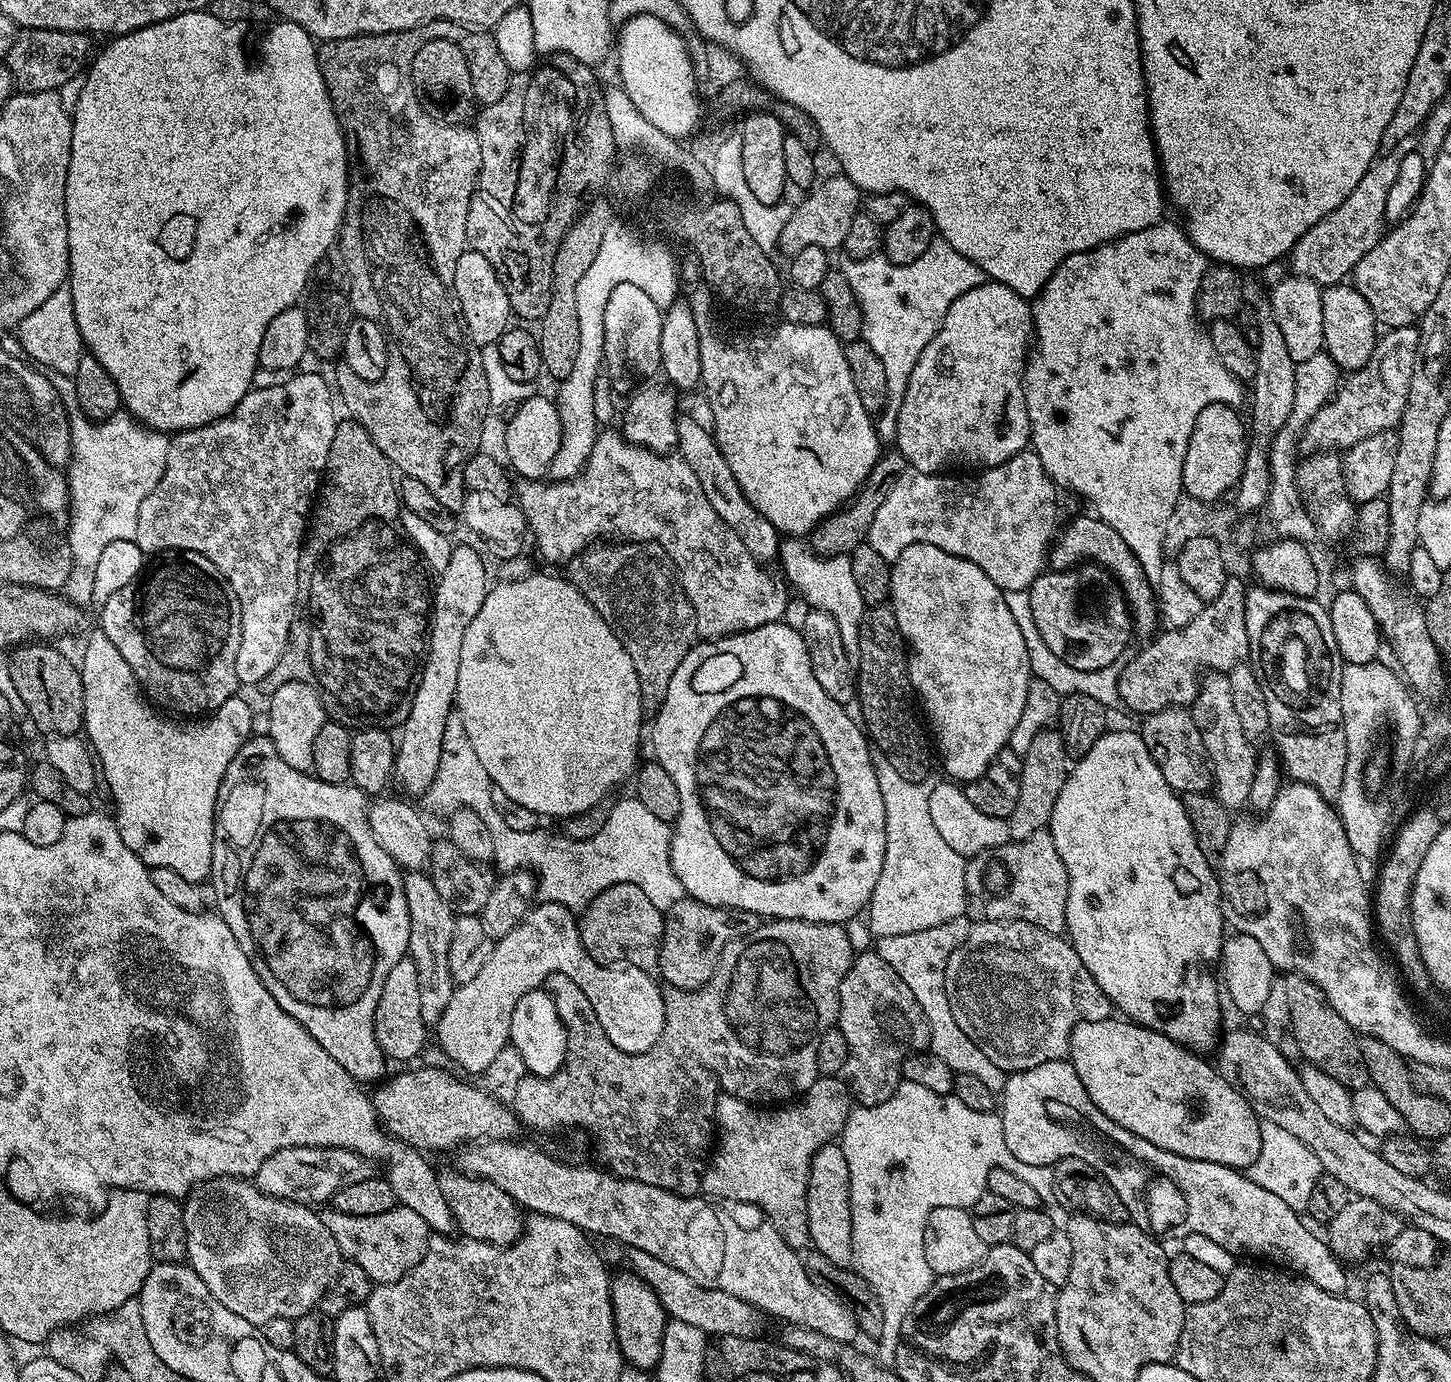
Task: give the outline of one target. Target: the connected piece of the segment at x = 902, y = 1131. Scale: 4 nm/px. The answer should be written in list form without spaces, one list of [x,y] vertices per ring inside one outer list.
[[[904,1080],[894,1090],[894,1094],[890,1094],[890,1098],[886,1098],[886,1102],[878,1102],[878,1106],[856,1106],[849,1111],[848,1121],[844,1124],[844,1131],[838,1137],[838,1143],[842,1154],[846,1158],[846,1166],[850,1170],[850,1222],[852,1223],[852,1262],[851,1267],[856,1273],[866,1281],[874,1290],[874,1294],[878,1298],[878,1302],[882,1306],[882,1334],[878,1337],[880,1344],[879,1359],[885,1365],[892,1366],[896,1363],[896,1353],[901,1347],[900,1331],[906,1328],[909,1323],[908,1315],[914,1306],[914,1302],[918,1302],[918,1298],[922,1298],[922,1294],[926,1294],[926,1290],[930,1290],[934,1279],[930,1266],[926,1263],[926,1250],[924,1249],[924,1231],[926,1230],[926,1218],[938,1206],[954,1206],[955,1208],[971,1209],[973,1204],[978,1202],[978,1198],[982,1198],[988,1191],[988,1175],[990,1170],[995,1168],[1005,1168],[1010,1170],[1010,1174],[1014,1174],[1018,1178],[1022,1178],[1022,1182],[1034,1186],[1041,1202],[1055,1201],[1054,1194],[1054,1174],[1049,1166],[1030,1166],[1026,1162],[1018,1162],[1018,1158],[1014,1158],[1014,1154],[1010,1154],[1010,1150],[1006,1146],[1006,1138],[1002,1130],[1002,1122],[999,1115],[995,1111],[983,1112],[982,1110],[970,1110],[970,1106],[958,1102],[958,1098],[951,1094],[939,1096],[934,1094],[934,1090],[926,1090],[926,1086],[918,1086],[918,1082],[910,1082]]]

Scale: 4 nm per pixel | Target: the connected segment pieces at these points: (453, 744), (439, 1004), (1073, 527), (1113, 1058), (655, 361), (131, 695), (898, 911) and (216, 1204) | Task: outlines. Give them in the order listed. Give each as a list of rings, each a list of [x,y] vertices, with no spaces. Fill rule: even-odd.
[[[452,714],[446,722],[446,734],[442,734],[442,758],[438,758],[438,770],[434,774],[434,782],[422,794],[422,801],[432,812],[437,812],[441,818],[447,818],[459,808],[469,808],[486,822],[490,829],[490,838],[494,842],[494,854],[491,863],[496,864],[495,871],[503,874],[513,870],[527,870],[533,874],[538,874],[536,881],[536,894],[543,903],[561,904],[573,910],[582,910],[602,890],[610,886],[618,886],[622,882],[630,882],[638,886],[641,897],[648,900],[660,911],[660,914],[667,913],[669,908],[674,906],[674,902],[685,899],[686,893],[682,882],[678,882],[678,874],[674,874],[674,866],[670,862],[670,846],[672,845],[672,828],[662,818],[657,818],[655,814],[650,814],[646,806],[635,798],[629,800],[616,800],[610,810],[610,816],[602,830],[595,836],[585,840],[552,840],[549,844],[544,844],[544,828],[537,827],[532,832],[526,830],[514,830],[499,812],[495,804],[496,792],[490,774],[486,774],[482,761],[478,759],[478,754],[474,746],[470,746],[470,738],[466,738],[466,726],[462,726],[462,718],[459,714]]]
[[[420,870],[403,873],[404,893],[408,907],[408,951],[407,955],[418,966],[418,990],[422,997],[422,1022],[435,1026],[446,1010],[454,991],[454,981],[450,974],[448,955],[456,929],[456,913],[438,894],[431,875]],[[424,875],[424,876],[423,876]]]
[[[1094,514],[1088,516],[1076,516],[1068,525],[1063,525],[1062,531],[1053,539],[1050,551],[1046,557],[1046,564],[1051,571],[1066,572],[1077,566],[1091,562],[1112,573],[1124,594],[1124,603],[1127,604],[1132,617],[1132,627],[1144,638],[1151,637],[1157,631],[1158,621],[1158,597],[1152,585],[1146,578],[1134,550],[1126,546],[1126,542],[1113,528],[1106,526]],[[1064,532],[1064,533],[1063,533]],[[1156,628],[1156,629],[1155,629]]]
[[[1109,1018],[1098,1022],[1084,1020],[1074,1026],[1068,1047],[1068,1056],[1074,1070],[1078,1070],[1078,1078],[1082,1078],[1082,1086],[1086,1086],[1086,1094],[1090,1094],[1090,1102],[1094,1102],[1094,1106],[1098,1106],[1098,1110],[1102,1110],[1102,1114],[1106,1114],[1106,1118],[1110,1118],[1110,1122],[1118,1122],[1118,1126],[1122,1126],[1122,1130],[1130,1130],[1130,1134],[1134,1134],[1138,1138],[1146,1138],[1146,1142],[1154,1142],[1154,1146],[1158,1146],[1162,1150],[1170,1150],[1170,1154],[1178,1154],[1182,1158],[1201,1160],[1202,1162],[1214,1162],[1227,1168],[1246,1170],[1252,1165],[1254,1158],[1258,1158],[1258,1150],[1262,1146],[1261,1117],[1257,1116],[1256,1111],[1249,1106],[1247,1098],[1241,1092],[1237,1092],[1235,1084],[1222,1079],[1215,1067],[1209,1061],[1208,1064],[1204,1061],[1207,1059],[1203,1055],[1166,1038],[1166,1034],[1158,1034],[1154,1030],[1142,1027],[1141,1024],[1132,1023],[1127,1018]]]
[[[614,288],[603,308],[602,350],[605,373],[614,384],[626,382],[634,376],[648,376],[659,371],[662,320],[662,310],[645,291]]]
[[[96,630],[93,632],[92,637],[87,637],[86,654],[84,655],[82,666],[79,668],[82,686],[84,687],[84,726],[82,732],[94,753],[95,759],[98,761],[98,768],[102,773],[103,783],[105,780],[108,783],[109,790],[112,791],[112,800],[116,803],[114,819],[118,830],[122,834],[122,842],[126,842],[126,846],[130,846],[130,850],[134,850],[134,854],[138,854],[140,861],[150,870],[154,868],[174,870],[174,874],[182,874],[182,878],[186,878],[186,882],[191,884],[207,881],[212,875],[218,790],[222,786],[222,778],[226,774],[226,766],[230,766],[230,762],[234,762],[234,754],[238,754],[241,746],[252,736],[251,720],[254,708],[243,700],[243,695],[237,694],[226,702],[222,702],[222,706],[216,709],[215,712],[205,715],[203,718],[193,719],[191,722],[184,722],[188,724],[175,724],[172,720],[163,720],[159,716],[161,713],[142,695],[142,689],[136,683],[130,666],[126,666],[126,658],[122,658],[122,654],[118,654],[117,648],[114,647],[114,642],[110,642],[110,638],[106,638],[106,634],[102,631]]]
[[[873,755],[872,765],[878,774],[878,790],[882,790],[882,806],[886,808],[886,858],[882,858],[882,874],[878,874],[878,886],[866,909],[868,928],[873,937],[913,934],[914,931],[928,930],[951,919],[965,915],[964,907],[970,904],[964,877],[965,857],[959,856],[938,834],[934,821],[930,818],[931,787],[927,783],[907,780],[890,766],[885,756]]]
[[[219,1176],[217,1180],[208,1180],[205,1184],[197,1184],[187,1196],[183,1197],[182,1207],[186,1226],[187,1263],[196,1271],[198,1278],[202,1278],[202,1282],[206,1282],[206,1290],[210,1290],[210,1294],[214,1294],[214,1298],[218,1298],[218,1302],[222,1302],[222,1306],[226,1306],[226,1310],[234,1310],[234,1314],[238,1314],[238,1318],[246,1318],[246,1322],[259,1326],[270,1322],[270,1318],[286,1318],[291,1321],[298,1319],[302,1314],[313,1311],[319,1305],[322,1294],[326,1294],[326,1290],[340,1272],[342,1257],[338,1250],[338,1242],[334,1242],[334,1237],[330,1234],[330,1230],[326,1230],[319,1215],[307,1204],[295,1204],[289,1200],[279,1200],[268,1196],[265,1192],[260,1192],[255,1183],[249,1182],[247,1179]]]

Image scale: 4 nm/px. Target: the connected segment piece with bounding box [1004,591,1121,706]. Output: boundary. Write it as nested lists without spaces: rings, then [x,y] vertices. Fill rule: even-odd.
[[[1027,591],[1005,592],[1004,597],[1006,607],[1010,609],[1010,615],[1014,618],[1014,622],[1018,622],[1018,630],[1022,630],[1022,639],[1026,641],[1026,650],[1030,658],[1030,670],[1035,679],[1054,686],[1054,690],[1058,690],[1061,697],[1070,694],[1090,694],[1090,698],[1098,698],[1098,702],[1102,702],[1105,706],[1112,706],[1112,703],[1115,705],[1119,701],[1118,678],[1121,669],[1119,663],[1106,666],[1102,670],[1090,670],[1089,672],[1074,670],[1074,666],[1066,666],[1066,662],[1062,662],[1062,658],[1058,658],[1058,654],[1054,654],[1050,646],[1042,642],[1042,634],[1038,634],[1038,626],[1034,626],[1034,614],[1030,614],[1030,598]]]

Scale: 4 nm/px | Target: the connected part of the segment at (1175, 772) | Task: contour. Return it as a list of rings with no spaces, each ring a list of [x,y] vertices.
[[[1187,707],[1167,708],[1157,712],[1149,712],[1143,717],[1144,725],[1138,728],[1142,742],[1146,742],[1146,750],[1150,750],[1150,758],[1158,762],[1158,770],[1162,770],[1162,778],[1170,782],[1177,794],[1185,792],[1208,792],[1210,788],[1210,764],[1201,747],[1200,732],[1192,721],[1192,713]]]

